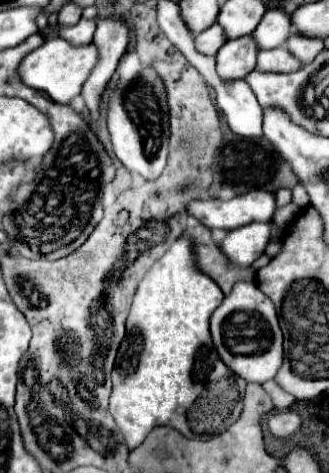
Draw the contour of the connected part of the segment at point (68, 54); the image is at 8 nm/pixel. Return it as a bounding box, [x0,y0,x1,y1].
[19,37,97,103]

